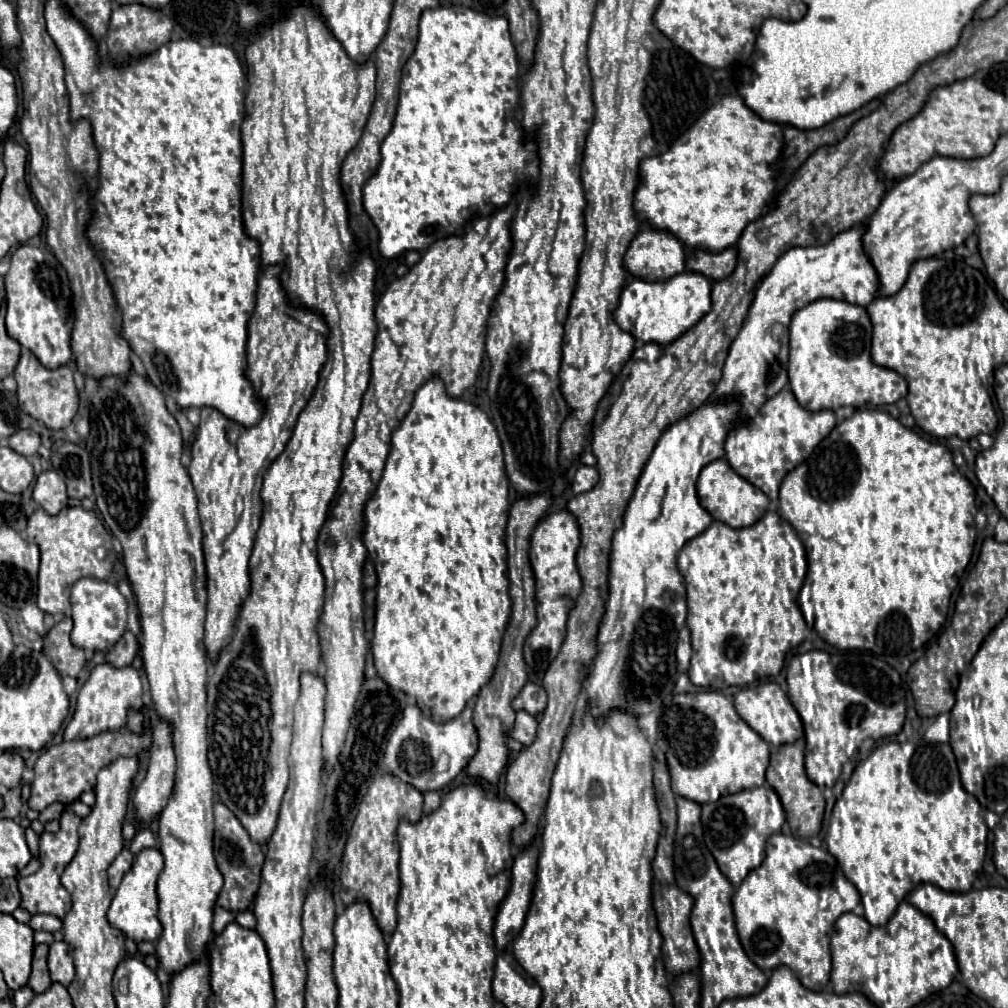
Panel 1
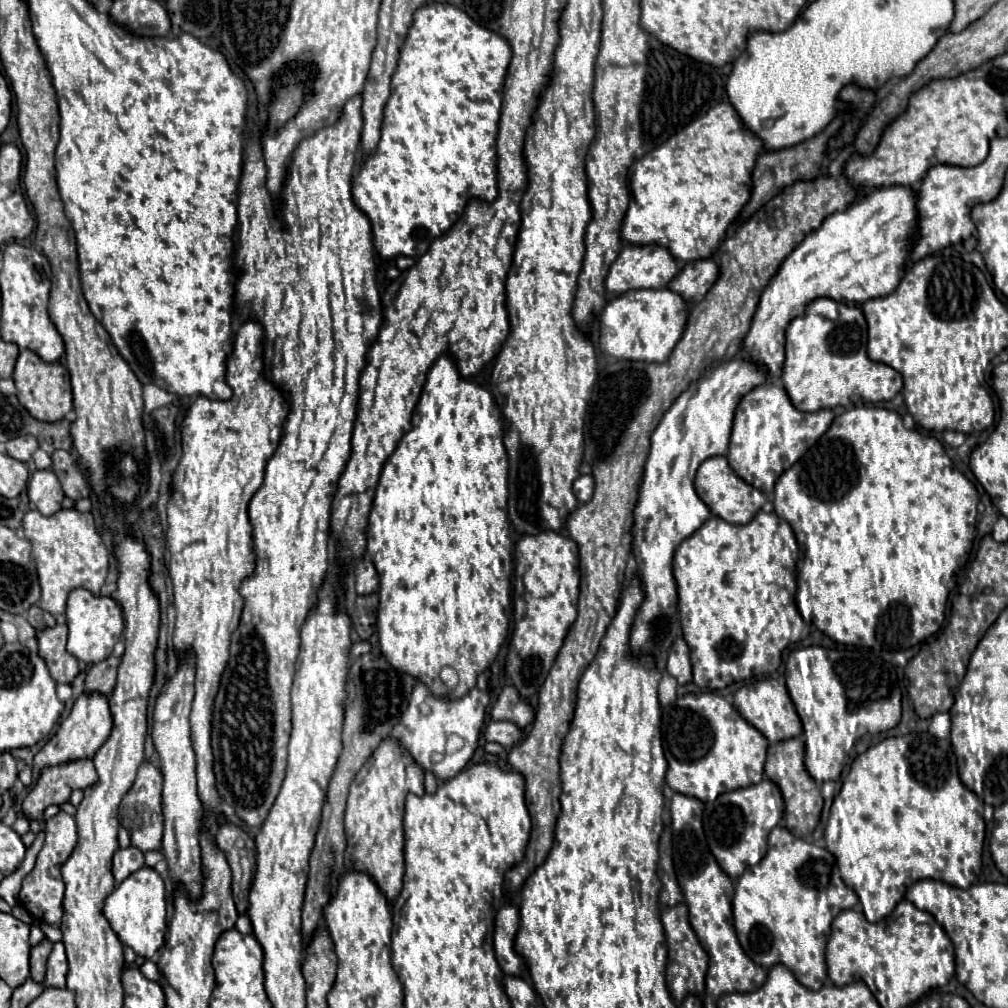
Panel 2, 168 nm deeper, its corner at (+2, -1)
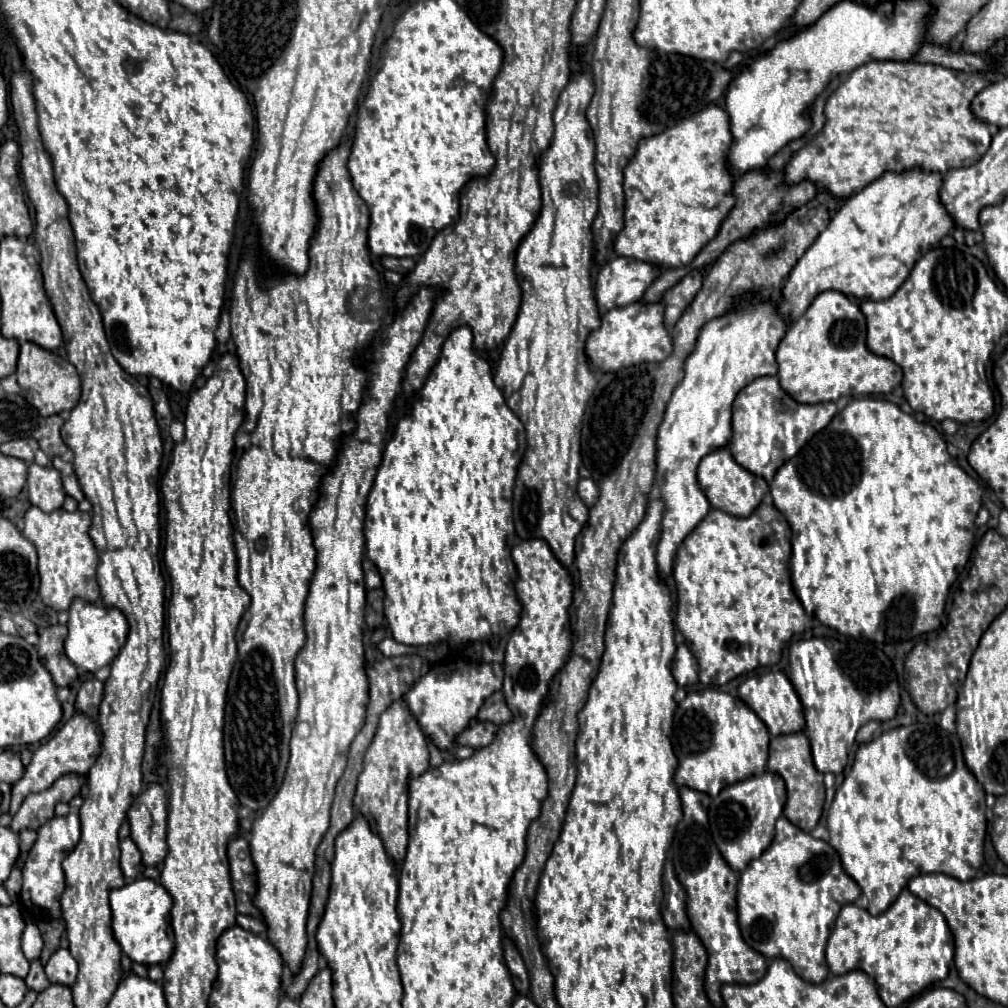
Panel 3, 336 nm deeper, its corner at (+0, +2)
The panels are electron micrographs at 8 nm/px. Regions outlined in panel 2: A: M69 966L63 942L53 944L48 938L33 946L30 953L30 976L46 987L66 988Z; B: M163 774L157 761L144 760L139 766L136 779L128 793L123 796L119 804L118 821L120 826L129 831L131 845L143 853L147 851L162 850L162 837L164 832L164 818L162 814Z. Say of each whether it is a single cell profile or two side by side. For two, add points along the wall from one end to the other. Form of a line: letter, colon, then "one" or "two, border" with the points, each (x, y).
A: two, border (53, 944), (46, 961), (44, 982)
B: one

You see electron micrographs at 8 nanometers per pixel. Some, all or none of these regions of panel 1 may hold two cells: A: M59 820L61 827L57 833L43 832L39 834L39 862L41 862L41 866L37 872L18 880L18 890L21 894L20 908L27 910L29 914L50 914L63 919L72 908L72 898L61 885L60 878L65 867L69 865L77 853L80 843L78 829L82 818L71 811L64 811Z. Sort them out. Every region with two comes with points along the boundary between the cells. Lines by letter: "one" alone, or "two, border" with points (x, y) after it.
A: one

